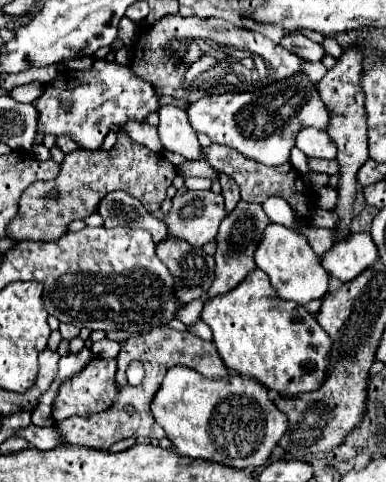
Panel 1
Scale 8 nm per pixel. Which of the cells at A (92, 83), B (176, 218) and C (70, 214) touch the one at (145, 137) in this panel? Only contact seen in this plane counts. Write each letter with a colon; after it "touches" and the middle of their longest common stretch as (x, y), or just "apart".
A: touches (134, 120)
B: apart
C: touches (139, 142)

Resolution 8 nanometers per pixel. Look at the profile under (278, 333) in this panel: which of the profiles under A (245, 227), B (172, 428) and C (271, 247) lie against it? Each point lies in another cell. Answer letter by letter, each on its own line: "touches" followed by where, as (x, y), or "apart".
A: touches (232, 288)
B: touches (249, 378)
C: touches (275, 289)

